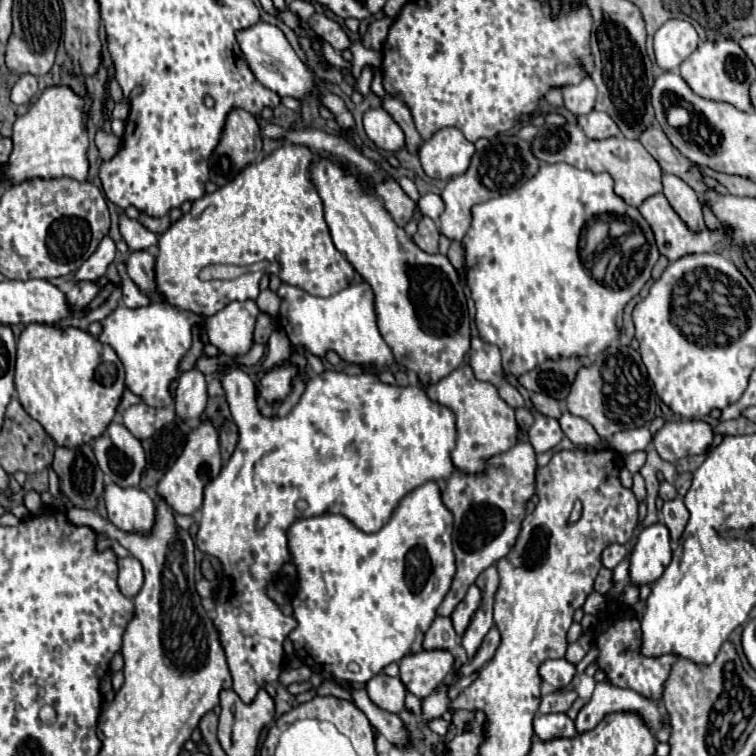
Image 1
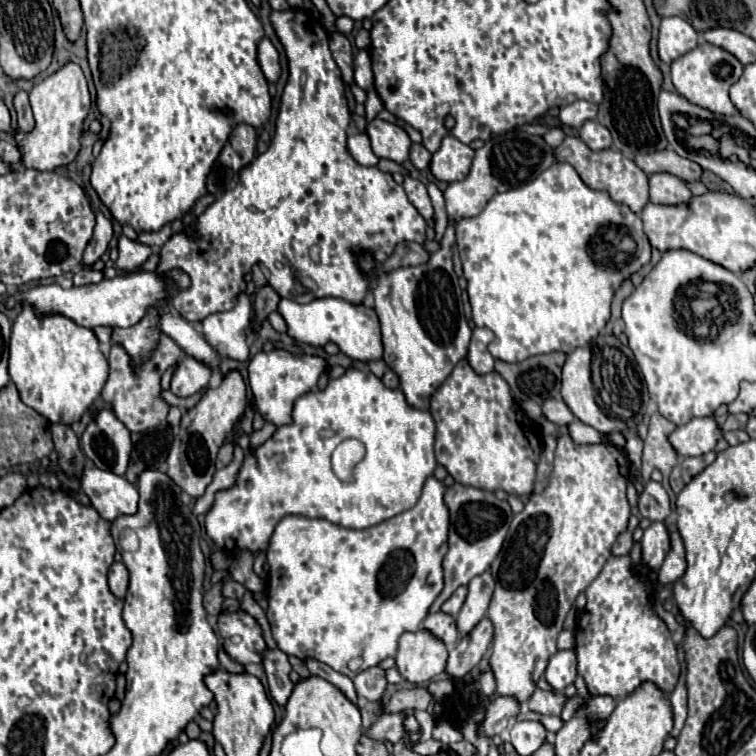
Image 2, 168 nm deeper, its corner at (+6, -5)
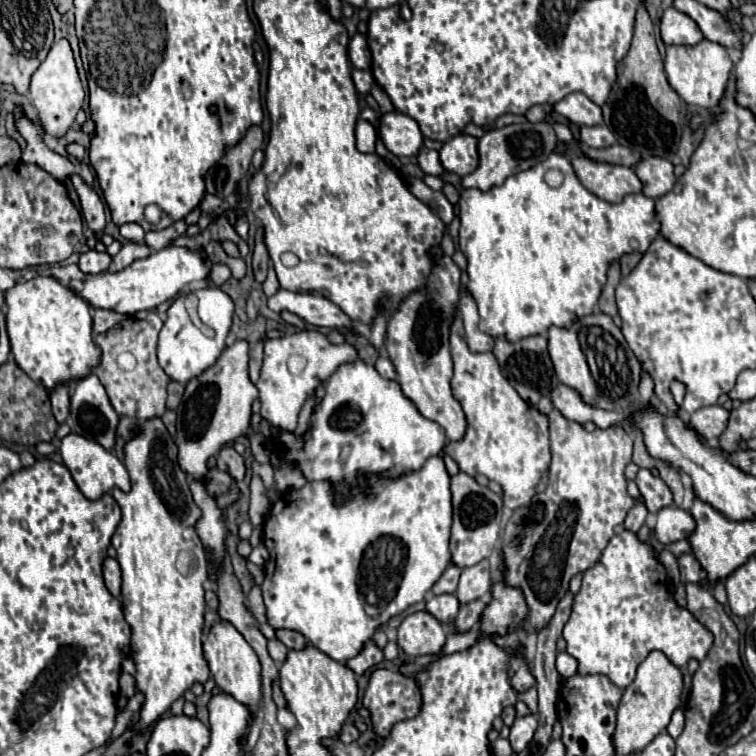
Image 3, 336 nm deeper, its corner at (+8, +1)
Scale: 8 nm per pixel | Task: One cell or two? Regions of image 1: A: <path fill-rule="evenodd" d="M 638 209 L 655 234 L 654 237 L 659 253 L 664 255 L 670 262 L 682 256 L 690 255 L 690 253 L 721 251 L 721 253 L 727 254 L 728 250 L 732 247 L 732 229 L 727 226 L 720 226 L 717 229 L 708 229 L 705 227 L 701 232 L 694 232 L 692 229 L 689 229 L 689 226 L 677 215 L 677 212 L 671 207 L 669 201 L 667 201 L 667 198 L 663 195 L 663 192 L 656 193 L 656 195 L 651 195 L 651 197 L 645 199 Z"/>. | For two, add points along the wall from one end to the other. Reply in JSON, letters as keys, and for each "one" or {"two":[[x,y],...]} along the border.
{"A":"one"}

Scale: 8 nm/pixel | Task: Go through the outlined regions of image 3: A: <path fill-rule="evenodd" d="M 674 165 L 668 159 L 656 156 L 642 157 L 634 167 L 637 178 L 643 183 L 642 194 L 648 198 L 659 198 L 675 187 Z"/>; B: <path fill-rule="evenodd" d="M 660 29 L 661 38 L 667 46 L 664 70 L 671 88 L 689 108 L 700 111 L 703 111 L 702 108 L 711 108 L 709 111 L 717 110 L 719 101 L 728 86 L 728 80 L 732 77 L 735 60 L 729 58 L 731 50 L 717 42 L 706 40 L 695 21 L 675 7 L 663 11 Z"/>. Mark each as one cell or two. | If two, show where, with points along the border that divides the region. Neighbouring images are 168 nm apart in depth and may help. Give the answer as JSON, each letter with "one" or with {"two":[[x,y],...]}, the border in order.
{"A":"one","B":{"two":[[704,37],[697,43],[670,44],[667,47]]}}

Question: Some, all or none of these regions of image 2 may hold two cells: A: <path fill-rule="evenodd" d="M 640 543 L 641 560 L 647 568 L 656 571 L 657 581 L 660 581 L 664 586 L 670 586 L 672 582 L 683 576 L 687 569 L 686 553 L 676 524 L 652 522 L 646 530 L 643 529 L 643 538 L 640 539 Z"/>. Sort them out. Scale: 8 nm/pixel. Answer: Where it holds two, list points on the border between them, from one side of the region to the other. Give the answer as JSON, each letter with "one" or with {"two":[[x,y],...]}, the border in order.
{"A":{"two":[[666,524],[669,548],[658,571]]}}

